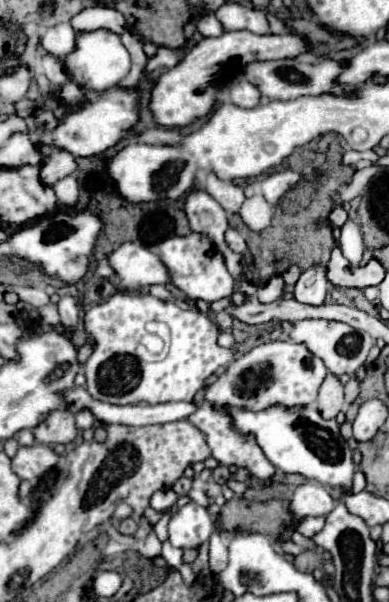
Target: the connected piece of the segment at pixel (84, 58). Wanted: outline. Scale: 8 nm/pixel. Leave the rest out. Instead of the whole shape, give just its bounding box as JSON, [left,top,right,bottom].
[64,30,130,90]

